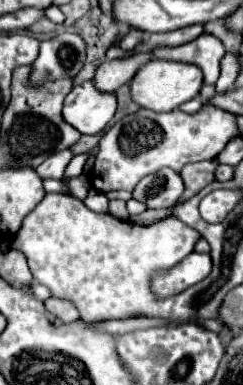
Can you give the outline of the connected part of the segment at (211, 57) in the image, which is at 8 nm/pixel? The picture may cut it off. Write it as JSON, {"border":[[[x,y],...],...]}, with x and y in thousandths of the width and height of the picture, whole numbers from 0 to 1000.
{"border":[[[827,91],[802,106],[778,106],[745,122],[663,122],[638,132],[646,153],[687,158],[753,158],[811,169],[844,195],[844,221],[885,221],[909,190],[909,153],[926,143],[926,127],[909,106],[877,91]]]}

